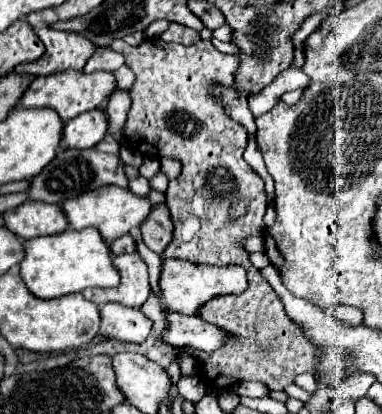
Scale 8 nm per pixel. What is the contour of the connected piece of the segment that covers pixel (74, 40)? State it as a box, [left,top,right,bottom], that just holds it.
[16,26,96,76]

